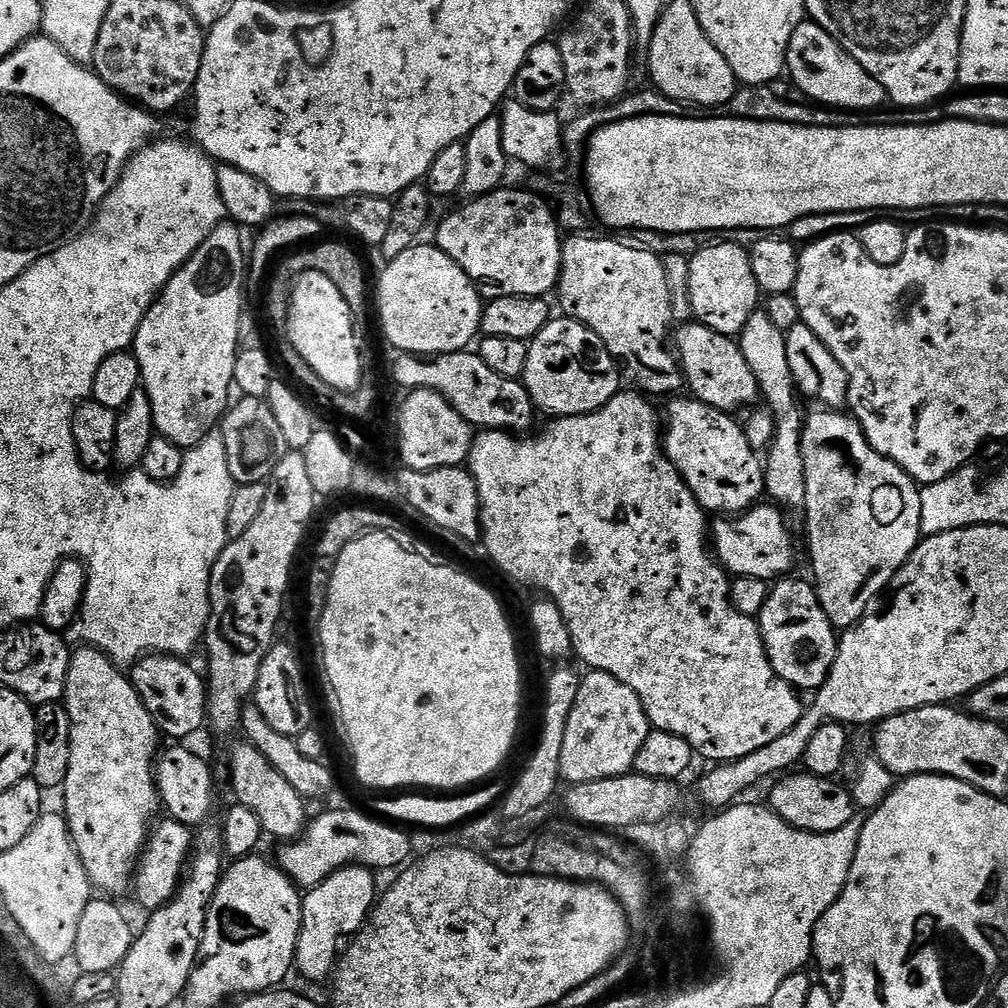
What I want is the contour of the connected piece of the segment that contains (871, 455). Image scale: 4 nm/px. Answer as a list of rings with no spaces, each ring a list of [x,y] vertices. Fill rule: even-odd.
[[[840,410],[816,411],[820,412],[812,412],[809,416],[807,413],[803,417],[800,433],[800,453],[806,470],[802,513],[804,512],[804,520],[808,523],[808,556],[812,559],[813,577],[811,576],[811,579],[814,581],[814,587],[818,594],[818,602],[822,606],[822,610],[826,610],[826,618],[830,618],[833,628],[845,630],[856,627],[859,621],[863,619],[876,596],[879,596],[888,587],[890,581],[896,577],[896,571],[905,564],[910,558],[910,554],[916,549],[917,544],[920,543],[922,539],[920,531],[920,523],[922,522],[921,485],[917,484],[912,477],[907,476],[889,456],[878,454],[878,450],[874,450],[870,446],[870,442],[864,436],[862,426],[857,422],[855,416],[845,414]]]

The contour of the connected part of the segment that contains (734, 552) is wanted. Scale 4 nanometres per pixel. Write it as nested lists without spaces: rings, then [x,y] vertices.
[[[761,502],[731,518],[716,518],[710,524],[710,548],[721,568],[733,577],[745,576],[769,582],[784,578],[796,564],[796,544],[784,521],[785,513],[775,503]]]

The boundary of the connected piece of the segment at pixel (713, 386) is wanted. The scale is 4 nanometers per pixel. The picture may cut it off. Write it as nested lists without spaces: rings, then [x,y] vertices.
[[[684,322],[675,329],[674,351],[684,373],[684,384],[695,399],[709,404],[719,412],[735,413],[735,408],[752,404],[761,399],[760,385],[756,383],[750,366],[746,366],[746,354],[733,337],[718,334],[704,324]]]

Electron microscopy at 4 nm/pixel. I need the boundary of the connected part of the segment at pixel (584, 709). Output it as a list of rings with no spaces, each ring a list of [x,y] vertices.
[[[589,671],[581,679],[578,696],[566,722],[561,754],[561,777],[569,785],[622,776],[633,771],[638,750],[646,742],[650,725],[642,702],[630,686],[605,672]]]

